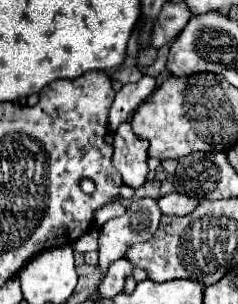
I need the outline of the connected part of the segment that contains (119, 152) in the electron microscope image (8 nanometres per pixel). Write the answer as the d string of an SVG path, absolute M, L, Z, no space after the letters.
M121 123L113 141L113 165L121 173L123 183L139 189L147 179L147 141L133 135L129 123Z

